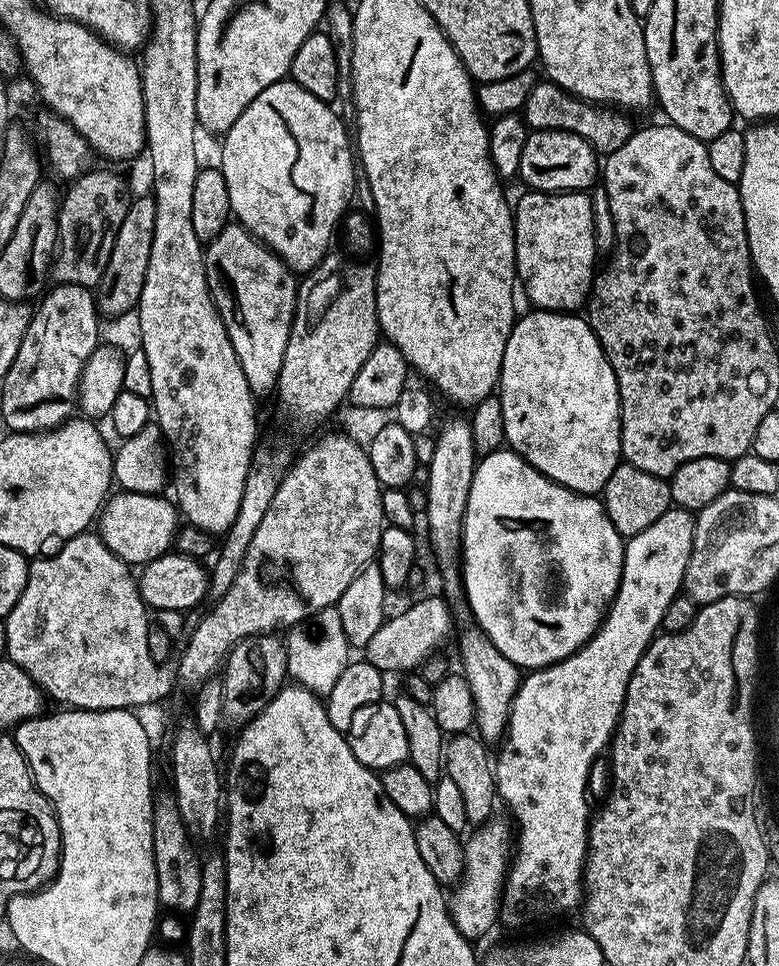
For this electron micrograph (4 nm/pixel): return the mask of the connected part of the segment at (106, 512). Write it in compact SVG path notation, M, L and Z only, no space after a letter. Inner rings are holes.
M120 490L117 493L116 497L113 495L105 503L98 516L98 528L100 524L98 536L105 548L129 566L135 566L135 564L143 566L155 560L157 556L165 555L171 549L168 547L172 544L176 516L178 520L178 512L173 501L159 500L161 498L159 495L146 492Z

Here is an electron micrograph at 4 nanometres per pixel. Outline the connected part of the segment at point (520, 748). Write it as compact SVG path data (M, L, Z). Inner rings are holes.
M675 506L668 509L666 514L662 514L662 518L658 518L658 522L654 522L654 526L646 526L646 530L642 530L642 534L631 537L624 545L624 570L622 572L622 578L620 579L620 589L616 592L615 599L612 600L610 609L608 610L606 617L604 618L602 625L597 629L596 635L592 637L591 640L573 656L568 656L567 659L560 661L558 664L549 664L546 668L537 668L535 670L529 671L527 675L521 679L520 687L516 691L516 697L512 700L512 713L508 716L508 726L506 729L506 741L508 740L508 748L504 749L500 754L500 761L497 759L494 764L494 775L496 777L496 790L501 801L505 800L510 807L516 811L516 820L520 823L520 832L518 828L518 844L520 840L520 853L515 853L514 863L509 869L509 875L502 893L502 920L508 924L520 924L524 920L524 916L544 916L547 912L568 912L576 904L576 884L578 888L578 881L582 876L582 867L586 859L586 853L588 850L588 830L590 827L590 812L588 816L588 804L584 801L584 791L588 788L588 771L592 768L592 763L596 760L596 755L599 754L600 750L609 743L612 733L615 731L616 723L620 720L620 712L624 708L624 699L626 698L626 690L628 689L628 677L636 671L638 662L644 657L644 651L648 648L648 645L652 643L654 637L657 635L658 629L664 623L664 615L666 610L670 606L670 602L676 599L677 596L681 595L683 586L684 586L684 575L686 574L686 566L690 562L690 554L692 553L692 547L694 546L694 538L696 537L696 522L693 516L693 513L686 508L677 508Z

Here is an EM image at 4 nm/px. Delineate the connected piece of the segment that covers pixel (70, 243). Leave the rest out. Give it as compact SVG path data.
M85 171L83 174L75 177L71 181L72 184L66 191L63 193L62 201L60 204L60 238L58 241L58 251L54 256L54 268L56 264L56 280L63 282L65 284L83 284L85 286L94 286L100 281L100 278L104 271L106 270L106 262L110 258L110 254L114 250L114 238L118 234L118 226L122 226L122 218L126 218L126 210L128 209L128 205L130 203L130 195L128 196L128 192L124 189L124 180L120 176L115 176L112 172L88 172Z

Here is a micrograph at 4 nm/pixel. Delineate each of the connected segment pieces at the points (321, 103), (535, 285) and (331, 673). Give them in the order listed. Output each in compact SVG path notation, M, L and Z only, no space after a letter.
M291 78L279 80L276 84L266 86L266 90L262 90L262 94L258 94L258 98L254 98L254 102L250 102L250 106L246 106L246 110L242 110L242 114L234 122L234 126L230 126L230 130L222 137L224 145L220 148L220 156L218 152L218 167L220 173L226 178L226 194L230 194L232 216L265 248L275 252L296 274L299 272L302 272L301 274L310 273L313 268L319 267L321 260L328 255L332 248L332 235L337 235L338 225L345 213L349 211L348 203L353 203L356 191L355 172L358 168L354 163L354 148L350 143L350 132L349 129L348 132L344 129L343 122L336 117L336 112L332 107L333 105L329 101L314 98L314 94L310 94L310 90L306 90L295 80Z
M535 190L525 191L525 196L517 204L514 204L514 231L516 233L516 275L519 283L524 284L524 292L533 300L535 307L540 310L576 310L576 308L589 299L590 289L593 287L592 271L596 268L598 253L595 246L595 220L592 217L592 196L587 191L575 192L538 192Z
M333 606L313 612L299 624L291 625L287 632L288 676L296 679L293 681L299 687L317 698L328 697L330 690L334 690L334 682L338 682L342 670L350 663L350 645L342 630L342 620L338 618L336 608Z

